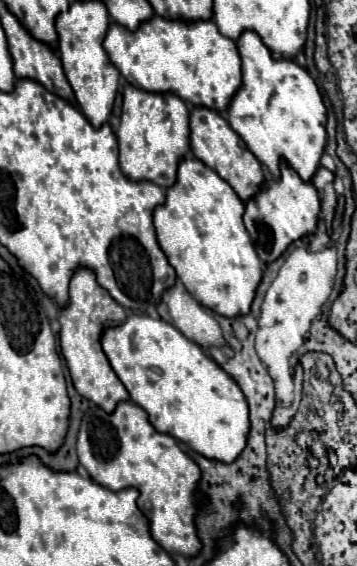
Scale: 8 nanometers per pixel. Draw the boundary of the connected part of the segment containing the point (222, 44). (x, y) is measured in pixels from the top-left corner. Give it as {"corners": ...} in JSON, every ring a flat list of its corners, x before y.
{"corners":[[151,16,137,30,111,22,103,42,123,78,147,92,171,92,181,100,223,112,241,86,241,58,235,40,223,36,213,20,167,20]]}

